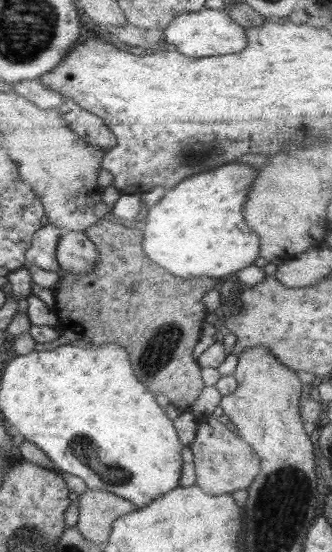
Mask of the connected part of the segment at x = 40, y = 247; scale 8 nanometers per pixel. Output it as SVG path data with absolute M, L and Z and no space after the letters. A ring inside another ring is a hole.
M48 223L40 227L32 237L30 247L26 249L26 264L38 266L42 270L60 272L56 258L56 245L60 238L58 227Z

